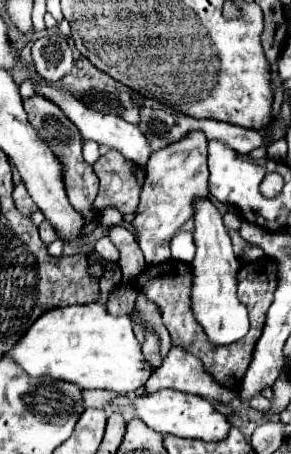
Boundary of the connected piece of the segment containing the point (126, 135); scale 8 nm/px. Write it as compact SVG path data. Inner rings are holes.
M30 73L28 77L34 81L34 91L40 93L40 95L44 95L46 99L54 101L54 103L70 117L70 121L78 127L78 131L82 133L84 139L92 139L92 141L96 141L96 143L100 143L100 145L112 147L112 149L120 151L126 159L134 161L134 163L140 165L140 167L146 165L146 161L148 161L152 149L150 149L150 143L146 141L146 135L142 135L142 131L138 129L138 125L126 123L122 117L116 117L116 115L106 115L106 113L94 111L94 109L86 107L82 101L74 99L70 93L64 93L64 89L56 89L56 87L46 85L46 83L42 83L42 81L38 83L38 81L36 81L36 73Z

